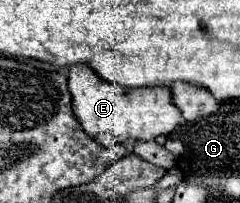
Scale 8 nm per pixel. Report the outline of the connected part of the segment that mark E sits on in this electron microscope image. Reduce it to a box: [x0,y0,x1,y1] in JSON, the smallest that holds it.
[68,65,180,147]

